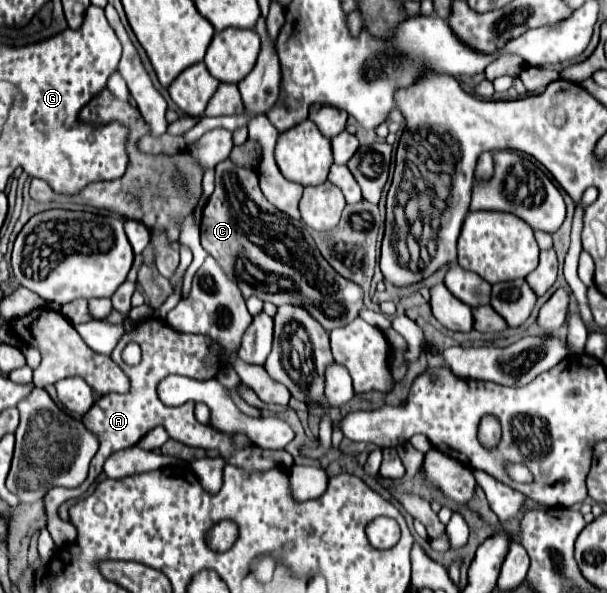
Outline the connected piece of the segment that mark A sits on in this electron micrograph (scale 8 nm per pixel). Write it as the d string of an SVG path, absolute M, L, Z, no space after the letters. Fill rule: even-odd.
M147 317L139 323L135 323L133 331L131 333L125 333L121 337L121 341L117 343L117 347L113 349L111 353L111 359L123 369L123 373L131 379L131 389L129 393L125 395L117 395L117 393L111 393L111 395L105 395L101 399L97 399L93 403L93 407L89 409L89 413L81 419L83 425L87 425L87 429L91 429L97 437L99 437L99 451L97 455L93 457L91 461L91 467L89 467L89 477L85 479L83 485L75 487L75 489L65 489L65 487L55 487L55 489L49 489L45 493L45 507L47 507L47 529L51 534L53 541L57 547L63 547L66 544L72 543L77 537L77 530L74 525L69 521L60 519L57 513L57 507L61 503L65 503L67 499L77 499L81 497L89 485L97 479L97 475L103 471L103 463L105 459L115 453L115 451L121 451L121 449L127 449L127 447L133 447L135 443L139 443L139 439L149 433L153 427L161 425L171 439L179 441L179 443L185 443L185 445L191 445L191 447L201 447L201 449L217 449L221 451L229 463L237 465L239 467L239 451L233 449L231 445L231 435L225 435L225 433L217 433L213 431L211 427L207 425L201 425L195 415L193 415L193 407L195 403L193 401L187 401L183 403L181 407L165 407L159 399L157 399L157 383L161 379L165 379L167 375L187 375L191 379L213 379L217 375L217 369L207 369L205 367L205 361L209 357L209 347L211 347L213 339L211 337L205 337L205 335L183 335L175 329L171 329L167 325L165 319L157 319L157 317ZM135 341L139 347L141 347L141 353L143 353L143 359L139 365L131 367L127 363L123 363L121 359L121 351L127 343Z

